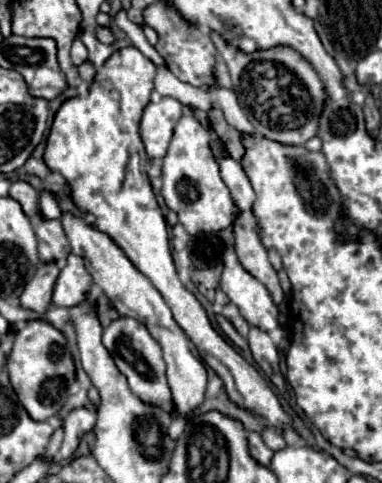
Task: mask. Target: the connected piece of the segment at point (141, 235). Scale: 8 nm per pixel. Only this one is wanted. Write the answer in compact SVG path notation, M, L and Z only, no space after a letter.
M133 45L113 53L97 71L89 87L89 97L67 99L57 111L43 155L45 163L51 171L59 171L67 179L75 205L81 211L95 215L95 227L105 231L155 289L161 291L175 321L193 341L201 359L223 379L229 399L239 407L269 419L273 427L283 423L291 425L289 415L279 405L267 381L213 329L201 303L177 277L171 247L167 249L167 223L163 225L163 213L147 177L147 153L139 135L139 121L149 103L155 73L157 67L153 61Z

